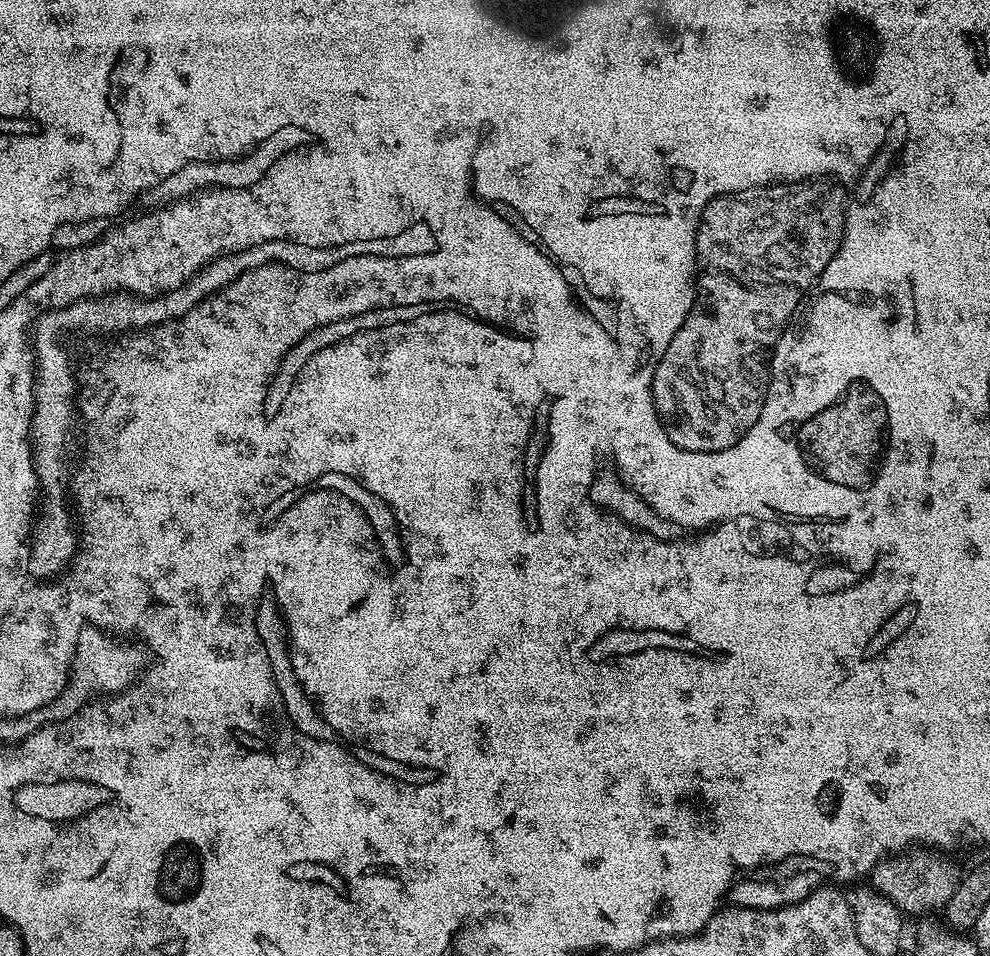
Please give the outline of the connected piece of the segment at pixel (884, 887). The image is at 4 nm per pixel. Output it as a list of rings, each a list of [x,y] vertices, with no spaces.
[[[912,850],[907,854],[896,854],[891,858],[885,858],[872,869],[870,873],[871,887],[875,888],[880,895],[885,896],[896,909],[905,917],[924,916],[927,912],[939,913],[950,902],[950,894],[960,884],[962,875],[961,869],[956,869],[948,860],[943,860],[940,856],[931,856],[928,850]]]

